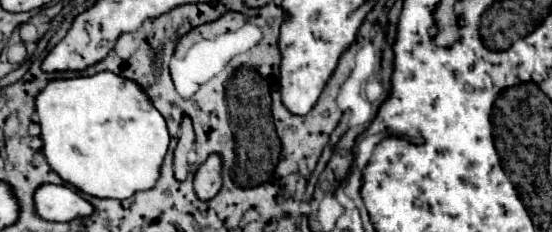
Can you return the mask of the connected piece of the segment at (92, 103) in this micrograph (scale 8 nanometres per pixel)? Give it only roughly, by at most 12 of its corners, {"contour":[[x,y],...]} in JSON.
{"contour":[[110,71],[36,97],[42,153],[82,193],[152,189],[170,143]]}

